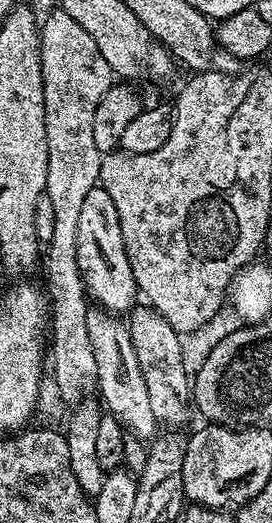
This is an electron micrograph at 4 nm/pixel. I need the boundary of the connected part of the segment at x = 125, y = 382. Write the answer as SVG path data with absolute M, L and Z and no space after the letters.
M90 309L87 313L87 330L91 337L91 349L95 353L95 387L101 390L99 399L104 410L115 416L128 434L138 435L142 441L152 440L158 434L159 424L151 413L151 397L147 397L143 369L139 369L139 357L135 357L135 345L131 345L126 320L104 309Z

